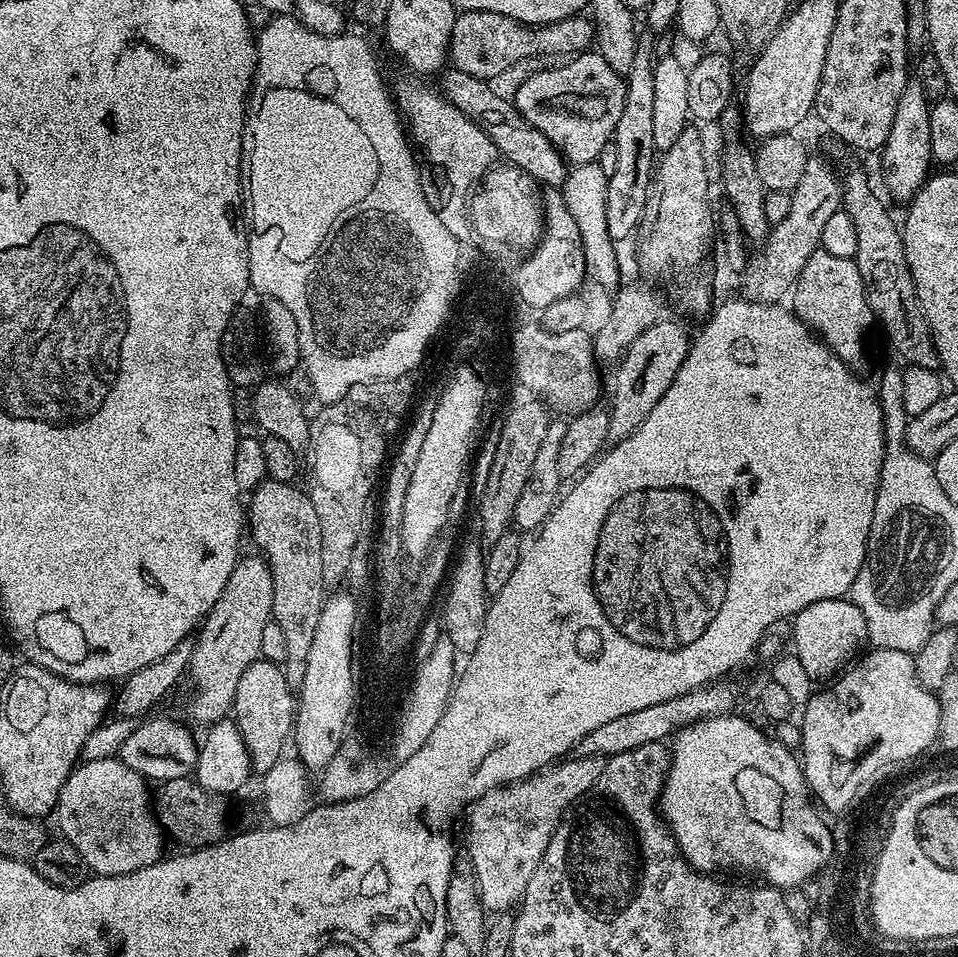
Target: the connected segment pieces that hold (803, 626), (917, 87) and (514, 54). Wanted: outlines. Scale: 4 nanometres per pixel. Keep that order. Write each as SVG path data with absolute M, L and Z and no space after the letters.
M843 597L811 603L796 613L792 623L793 653L799 658L807 676L814 682L827 681L843 671L863 649L868 637L862 612L855 603Z
M909 79L898 110L894 112L894 126L890 126L890 138L886 138L882 149L884 155L884 184L896 200L911 201L917 190L930 175L934 161L930 150L930 101L922 90L919 80Z
M464 10L457 15L454 26L452 27L452 37L448 39L448 51L446 56L450 64L453 64L451 67L455 69L455 71L465 72L479 80L492 82L495 81L495 76L500 76L503 72L510 71L515 64L520 64L523 60L532 60L535 56L575 57L581 52L589 51L589 49L593 47L594 39L595 28L593 21L584 14L567 16L553 24L529 26L527 24L520 24L516 20L511 20L509 16L494 14L486 10L478 10L477 12Z

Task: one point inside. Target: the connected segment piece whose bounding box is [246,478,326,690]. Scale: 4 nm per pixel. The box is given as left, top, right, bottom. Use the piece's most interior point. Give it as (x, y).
(285, 526)

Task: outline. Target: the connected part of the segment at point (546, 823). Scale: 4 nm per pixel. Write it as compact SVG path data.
M577 755L525 780L503 784L471 805L468 854L472 858L471 871L476 887L480 889L480 904L485 913L507 913L524 899L526 886L530 886L530 878L534 870L538 870L538 862L542 862L542 854L546 854L546 846L550 846L556 827L568 809L592 789L594 782L598 782L603 769L603 759Z

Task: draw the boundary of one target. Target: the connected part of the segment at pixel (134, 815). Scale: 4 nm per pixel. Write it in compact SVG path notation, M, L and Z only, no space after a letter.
M118 758L83 761L77 763L62 786L54 809L54 817L60 823L59 835L72 844L80 855L83 867L97 876L121 876L134 870L142 870L151 864L160 863L164 852L165 833L154 815L154 800L148 797L149 781L140 773L130 770Z

